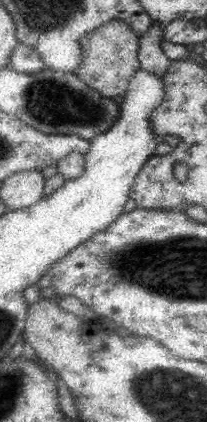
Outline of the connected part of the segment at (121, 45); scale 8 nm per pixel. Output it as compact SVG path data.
M119 19L96 28L94 32L88 32L80 38L80 46L83 48L83 57L82 66L78 68L78 78L104 98L123 94L132 75L141 69L137 59L138 36Z

